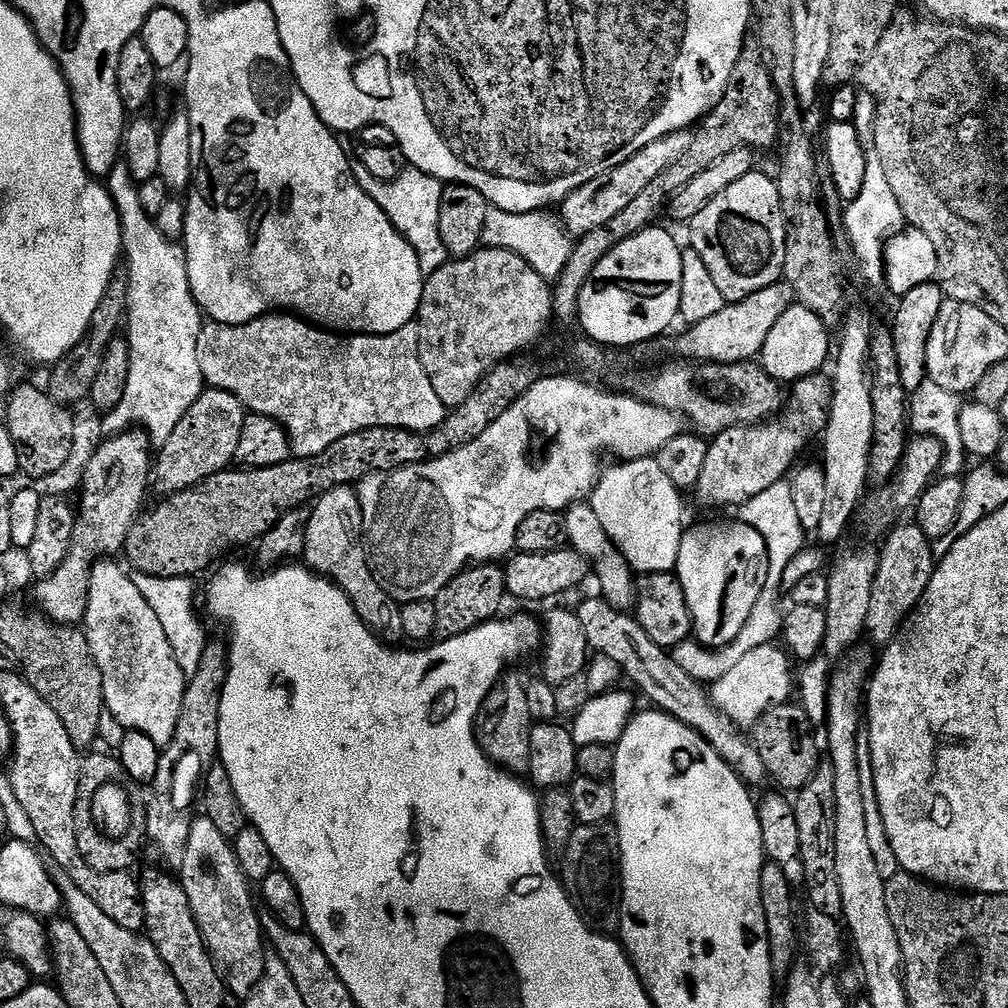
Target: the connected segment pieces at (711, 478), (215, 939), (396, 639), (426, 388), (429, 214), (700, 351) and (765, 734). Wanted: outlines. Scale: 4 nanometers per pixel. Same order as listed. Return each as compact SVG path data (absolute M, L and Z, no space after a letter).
M824 374L807 376L805 380L795 381L791 388L792 401L789 404L787 401L786 411L779 418L731 428L709 443L706 467L694 489L694 495L706 507L735 509L754 498L754 494L770 490L770 486L781 483L793 471L792 463L799 458L800 451L823 433L832 409L831 379Z
M207 818L192 821L190 838L186 838L186 850L178 866L178 879L186 890L186 898L198 922L198 930L204 936L204 945L208 947L224 985L237 998L251 996L262 978L266 963L266 940L260 926L261 913L256 912L257 901L253 889L252 892L248 889L251 888L250 882L238 866L229 837L221 834L218 826L214 826L214 822Z
M343 484L323 492L312 508L310 526L306 526L306 546L303 563L328 577L350 598L358 618L385 644L396 646L404 640L400 601L394 599L372 576L368 555L364 553L364 519L360 513L360 499L355 487Z
M269 314L249 324L208 322L198 338L198 361L205 385L234 394L249 413L278 421L288 432L292 456L296 458L322 454L338 438L367 428L430 432L444 423L446 415L442 398L430 386L420 361L420 330L415 323L385 336L339 336L292 314Z
M356 158L352 160L352 173L359 180L360 185L382 206L382 210L390 218L390 222L414 246L414 254L418 254L418 266L424 277L430 277L447 264L450 257L446 246L442 242L442 234L438 226L438 210L442 202L445 185L434 179L430 174L411 166L404 169L404 173L393 180L379 180L364 171L362 162Z
M783 282L771 284L766 290L760 290L738 304L728 304L713 317L691 325L684 330L688 332L677 338L676 348L681 357L693 362L743 364L755 361L770 330L774 330L774 322L778 322L778 318L782 318L786 310L796 303L797 298L790 285Z
M787 702L772 707L752 729L752 737L758 746L768 777L776 782L781 791L794 794L809 784L813 774L822 763L822 750L812 734L814 726L804 708L797 703Z

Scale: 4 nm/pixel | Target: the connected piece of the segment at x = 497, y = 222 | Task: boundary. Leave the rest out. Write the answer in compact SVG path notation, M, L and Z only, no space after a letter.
M489 207L488 221L484 227L484 244L489 248L501 248L518 254L543 280L555 282L562 274L566 262L570 262L574 240L551 211L514 214Z

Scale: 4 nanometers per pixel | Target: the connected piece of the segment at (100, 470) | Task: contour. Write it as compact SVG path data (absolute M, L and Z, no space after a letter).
M144 430L107 437L91 458L78 491L80 508L78 504L78 523L72 550L49 576L35 581L35 607L53 624L76 626L83 621L93 563L101 558L116 558L116 555L119 557L123 553L126 538L145 507L144 495L148 488L150 492L153 468L154 451Z

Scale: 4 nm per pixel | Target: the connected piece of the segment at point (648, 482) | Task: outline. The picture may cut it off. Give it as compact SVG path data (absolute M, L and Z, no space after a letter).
M655 458L626 460L613 465L613 468L605 467L601 471L596 489L590 497L594 514L598 514L598 522L602 522L602 530L606 530L606 534L616 545L616 550L628 559L633 573L672 572L678 562L678 546L686 531L681 489L676 488L670 478L666 478L662 466L658 466Z

